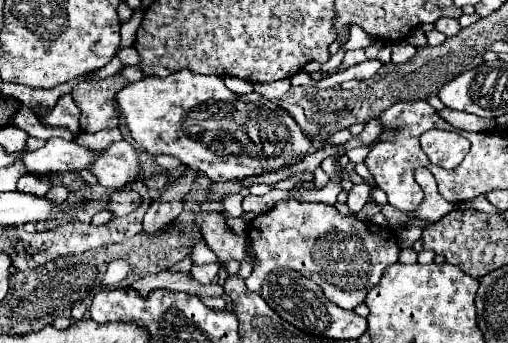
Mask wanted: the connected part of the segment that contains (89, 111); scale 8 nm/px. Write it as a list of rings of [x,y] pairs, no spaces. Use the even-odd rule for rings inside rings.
[[[117,73],[105,79],[83,81],[71,91],[75,105],[81,111],[79,127],[83,133],[97,133],[103,129],[119,127],[115,95],[125,85],[129,85],[129,81]]]

